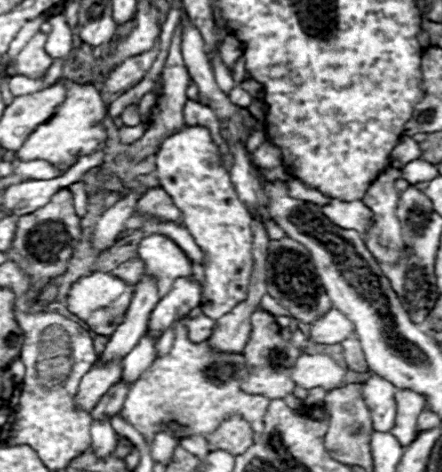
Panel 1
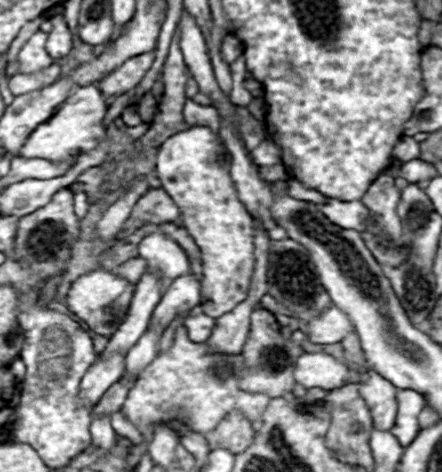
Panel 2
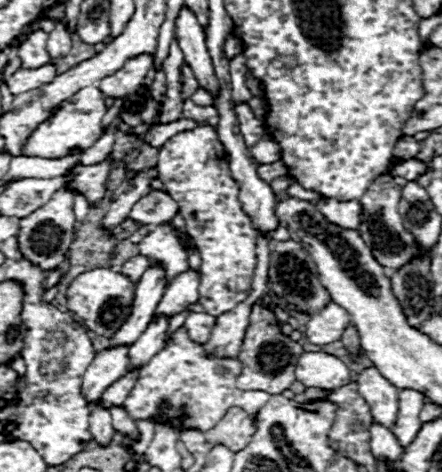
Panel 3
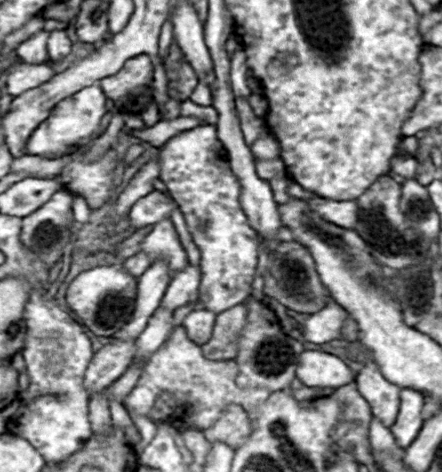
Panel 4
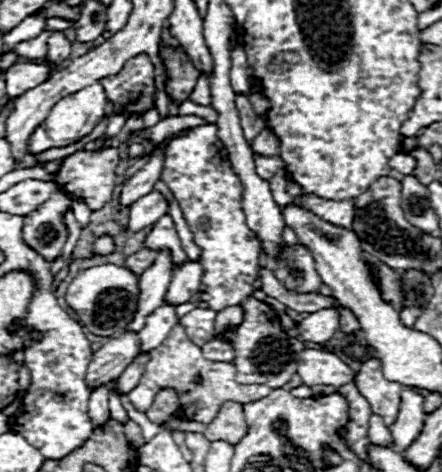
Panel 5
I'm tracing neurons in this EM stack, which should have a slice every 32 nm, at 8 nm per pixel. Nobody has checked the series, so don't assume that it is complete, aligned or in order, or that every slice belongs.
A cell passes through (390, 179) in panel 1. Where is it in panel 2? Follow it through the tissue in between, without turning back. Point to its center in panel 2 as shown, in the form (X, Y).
(383, 232)

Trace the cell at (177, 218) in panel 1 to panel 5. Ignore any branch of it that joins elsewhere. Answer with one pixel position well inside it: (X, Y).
(146, 211)

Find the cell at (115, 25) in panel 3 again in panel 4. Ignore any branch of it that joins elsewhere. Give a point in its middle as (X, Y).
(122, 7)

